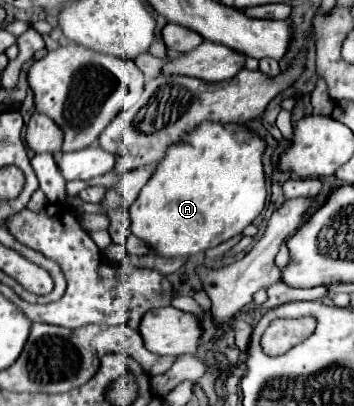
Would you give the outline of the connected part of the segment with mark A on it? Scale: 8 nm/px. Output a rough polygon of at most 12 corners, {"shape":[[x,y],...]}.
{"shape":[[204,123],[130,207],[166,257],[240,235],[264,209],[266,141]]}

